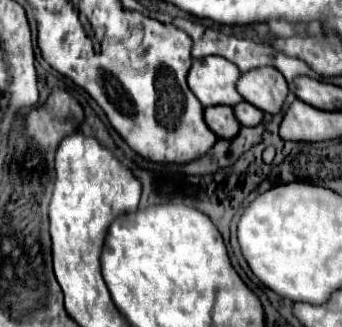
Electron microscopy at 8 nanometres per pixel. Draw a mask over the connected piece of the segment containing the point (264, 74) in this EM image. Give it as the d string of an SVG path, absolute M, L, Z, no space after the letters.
M257 67L241 73L237 79L237 91L257 109L265 113L279 113L289 93L289 85L275 67Z

